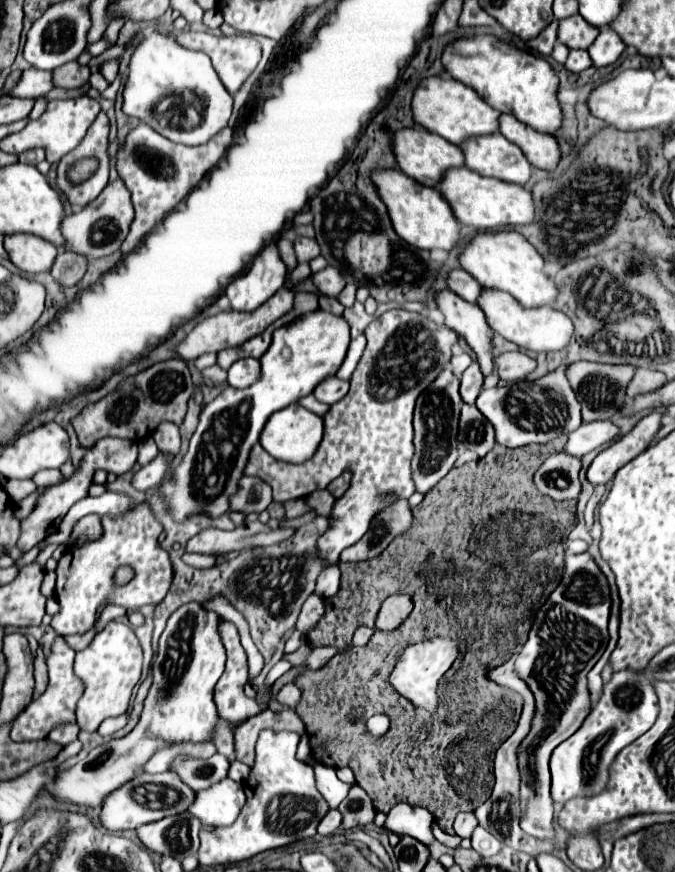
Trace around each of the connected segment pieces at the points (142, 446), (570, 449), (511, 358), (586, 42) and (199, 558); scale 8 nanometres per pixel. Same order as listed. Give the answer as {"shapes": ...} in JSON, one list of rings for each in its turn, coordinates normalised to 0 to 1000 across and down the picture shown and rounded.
{"shapes":[[[[225,501],[207,506],[207,508],[204,508],[204,515],[207,515],[207,522],[204,522],[204,531],[207,531],[207,533],[219,533],[219,531],[225,529],[225,524],[234,522],[234,513],[231,513],[231,508],[225,506]]],[[[907,483],[862,485],[859,492],[853,492],[841,499],[841,508],[839,508],[836,517],[862,526],[868,519],[907,508],[916,499],[919,499],[919,492]]],[[[770,403],[744,405],[732,409],[732,416],[735,416],[735,428],[744,437],[770,437],[794,421],[794,414]]],[[[850,17],[830,24],[827,47],[844,56],[871,56],[886,42],[886,38],[889,38],[886,31],[868,26],[859,17]]],[[[276,634],[276,636],[273,636],[273,643],[276,643],[279,648],[284,648],[284,650],[296,650],[296,653],[302,653],[302,650],[314,650],[314,648],[323,643],[323,639],[326,639],[326,636],[305,636],[305,634]]]]}

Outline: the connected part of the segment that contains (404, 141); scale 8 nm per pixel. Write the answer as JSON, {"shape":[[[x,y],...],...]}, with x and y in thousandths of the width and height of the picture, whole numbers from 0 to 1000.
{"shape":[[[599,146],[590,153],[584,153],[581,173],[587,178],[587,187],[590,187],[593,196],[599,196],[604,203],[622,208],[631,214],[646,214],[655,205],[655,198],[664,192],[684,192],[687,189],[687,178],[676,166],[631,150],[628,146]]]}

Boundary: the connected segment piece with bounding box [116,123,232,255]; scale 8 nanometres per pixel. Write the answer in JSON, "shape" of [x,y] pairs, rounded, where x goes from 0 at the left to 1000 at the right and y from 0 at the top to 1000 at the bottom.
{"shape":[[[207,141],[199,150],[190,153],[184,169],[175,173],[172,194],[178,205],[187,210],[196,221],[196,233],[201,249],[196,253],[193,267],[181,279],[181,290],[193,290],[204,279],[296,210],[296,205],[332,180],[344,166],[344,148],[329,148],[317,159],[296,169],[279,169],[255,164],[225,146]]]}

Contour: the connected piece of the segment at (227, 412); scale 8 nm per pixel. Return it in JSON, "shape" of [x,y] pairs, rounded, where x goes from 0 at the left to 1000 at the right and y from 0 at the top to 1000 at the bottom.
{"shape":[[[462,357],[430,373],[409,377],[400,400],[385,412],[388,432],[379,442],[359,446],[335,444],[317,460],[311,460],[299,476],[296,487],[281,503],[281,515],[261,536],[258,547],[243,552],[240,565],[258,597],[273,597],[287,588],[305,588],[326,593],[338,586],[338,570],[350,563],[353,549],[361,545],[361,533],[376,508],[382,508],[385,494],[406,471],[439,462],[444,455],[465,448],[465,444],[486,430],[495,430],[519,393],[519,375],[510,364],[498,364],[486,357]]]}

